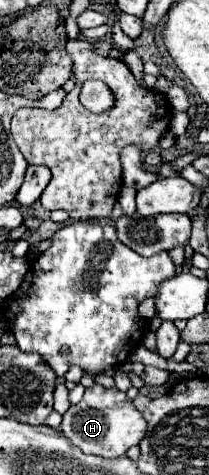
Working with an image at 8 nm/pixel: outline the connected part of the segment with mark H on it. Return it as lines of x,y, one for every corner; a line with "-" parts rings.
93,385
85,389
85,397
67,409
63,415
61,431
67,435
67,439
81,447
81,451
91,453
91,455
101,455
101,457
121,457
125,451
133,445
139,445
147,431
147,421
143,415
135,409
133,401
127,397
127,393
119,391
117,387
105,389
101,385

